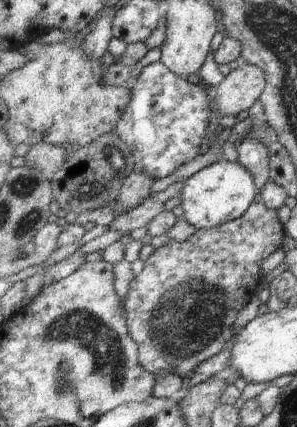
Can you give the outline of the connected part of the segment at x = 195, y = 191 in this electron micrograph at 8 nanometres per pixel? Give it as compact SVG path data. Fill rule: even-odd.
M220 160L207 165L185 181L181 194L184 218L197 229L212 229L245 215L258 194L254 176L242 164Z

